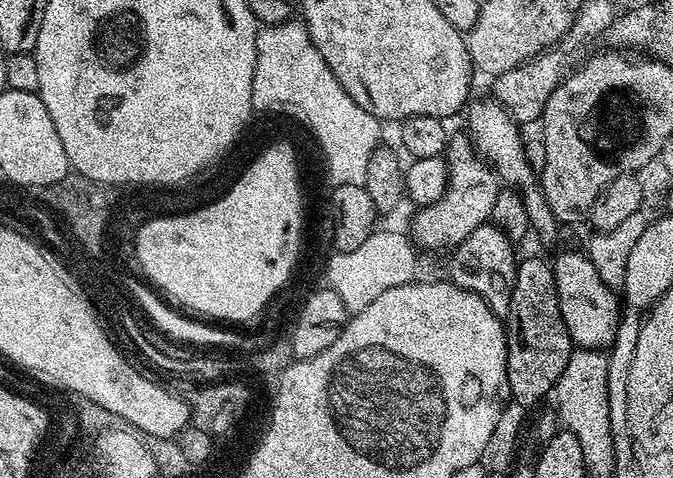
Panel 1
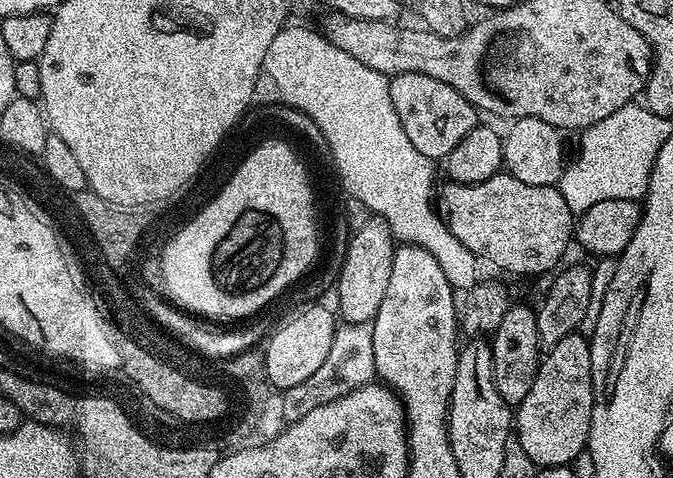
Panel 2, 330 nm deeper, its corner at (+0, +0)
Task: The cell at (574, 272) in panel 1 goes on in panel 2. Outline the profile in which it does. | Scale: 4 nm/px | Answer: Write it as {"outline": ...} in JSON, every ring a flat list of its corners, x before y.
{"outline":[[497,174,486,178,486,182,477,184,448,182,445,185,438,192,438,208,454,238,458,238,458,242,462,242,462,246,466,246,466,250,473,252,476,257,485,261,488,259,494,267,501,268,504,272,513,272,516,276,540,276,548,271,551,273,561,263,559,260,563,258,568,243,573,243,574,213,570,206,566,206,566,198,562,198,559,187,530,186,509,174]]}

